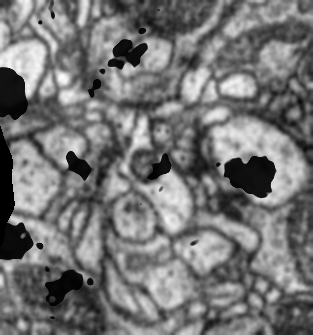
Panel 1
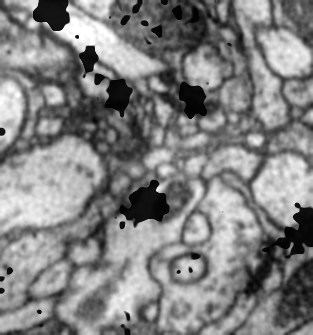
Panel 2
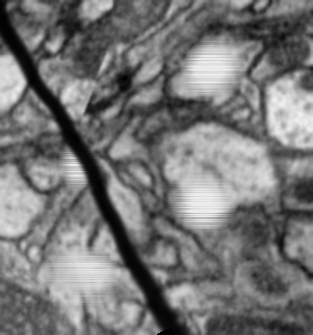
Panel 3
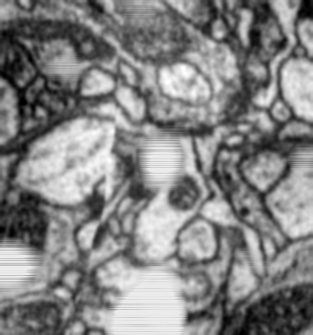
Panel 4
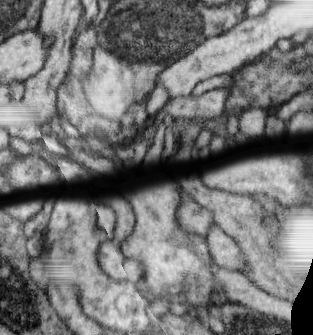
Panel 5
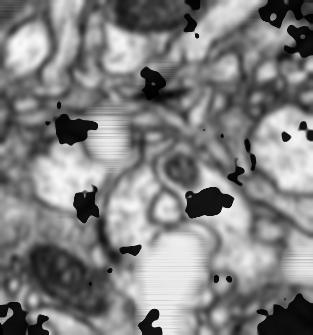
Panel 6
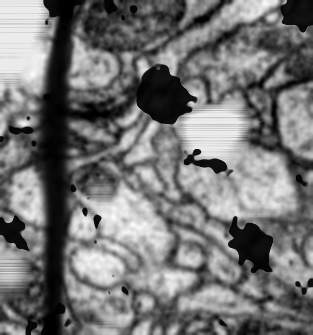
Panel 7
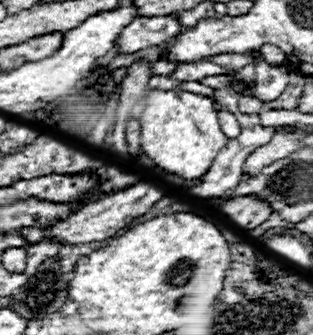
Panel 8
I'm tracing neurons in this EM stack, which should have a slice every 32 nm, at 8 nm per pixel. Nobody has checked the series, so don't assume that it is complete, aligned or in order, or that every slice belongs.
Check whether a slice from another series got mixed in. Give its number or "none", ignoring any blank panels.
8

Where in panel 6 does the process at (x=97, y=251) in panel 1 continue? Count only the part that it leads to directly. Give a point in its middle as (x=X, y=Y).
(x=129, y=279)

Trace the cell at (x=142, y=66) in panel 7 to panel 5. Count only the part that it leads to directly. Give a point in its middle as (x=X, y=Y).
(x=160, y=98)

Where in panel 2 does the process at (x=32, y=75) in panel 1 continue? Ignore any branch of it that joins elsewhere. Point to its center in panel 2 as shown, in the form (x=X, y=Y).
(x=291, y=58)

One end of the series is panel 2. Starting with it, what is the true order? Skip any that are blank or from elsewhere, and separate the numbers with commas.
2, 5, 6, 7, 3, 4, 1

